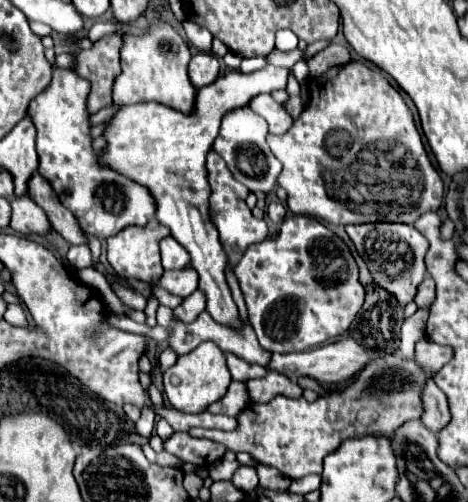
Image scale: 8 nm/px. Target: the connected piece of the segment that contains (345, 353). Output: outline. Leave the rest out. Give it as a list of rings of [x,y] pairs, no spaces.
[[[351,337],[339,339],[335,343],[327,343],[319,349],[311,349],[311,351],[303,351],[303,353],[289,353],[289,355],[279,355],[279,353],[271,353],[271,361],[267,365],[269,371],[281,373],[289,379],[299,379],[299,377],[311,377],[319,383],[331,385],[331,383],[341,383],[351,379],[353,375],[357,375],[365,365],[369,363],[367,353],[361,351],[361,345],[351,341]]]

